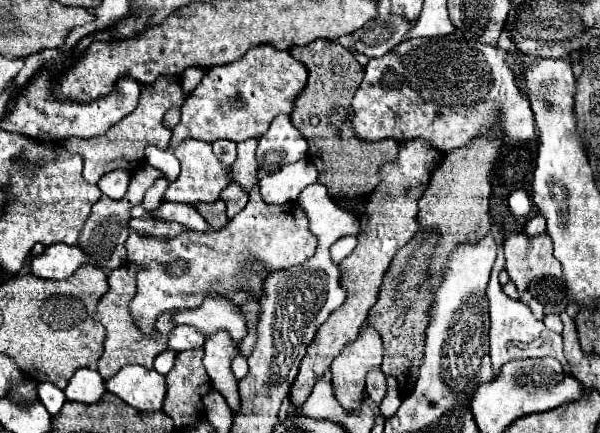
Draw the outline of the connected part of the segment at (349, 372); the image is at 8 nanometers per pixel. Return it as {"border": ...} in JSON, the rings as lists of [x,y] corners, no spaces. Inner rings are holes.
{"border":[[[363,324],[359,332],[361,334],[357,334],[357,338],[349,342],[331,364],[335,396],[341,402],[341,406],[347,410],[359,410],[359,404],[363,400],[363,390],[365,390],[365,374],[371,368],[381,366],[381,358],[383,358],[383,344],[379,332],[375,332],[375,328],[371,328],[369,324]]]}

